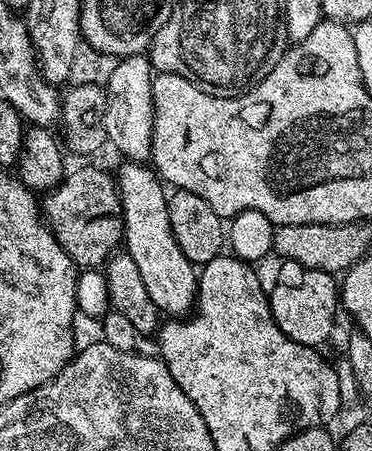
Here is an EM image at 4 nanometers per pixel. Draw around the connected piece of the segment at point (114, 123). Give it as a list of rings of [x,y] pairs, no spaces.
[[[145,54],[128,55],[118,59],[112,77],[104,84],[106,104],[104,105],[104,129],[109,146],[115,147],[123,160],[131,163],[143,163],[150,159],[152,149],[152,81],[155,72]]]

